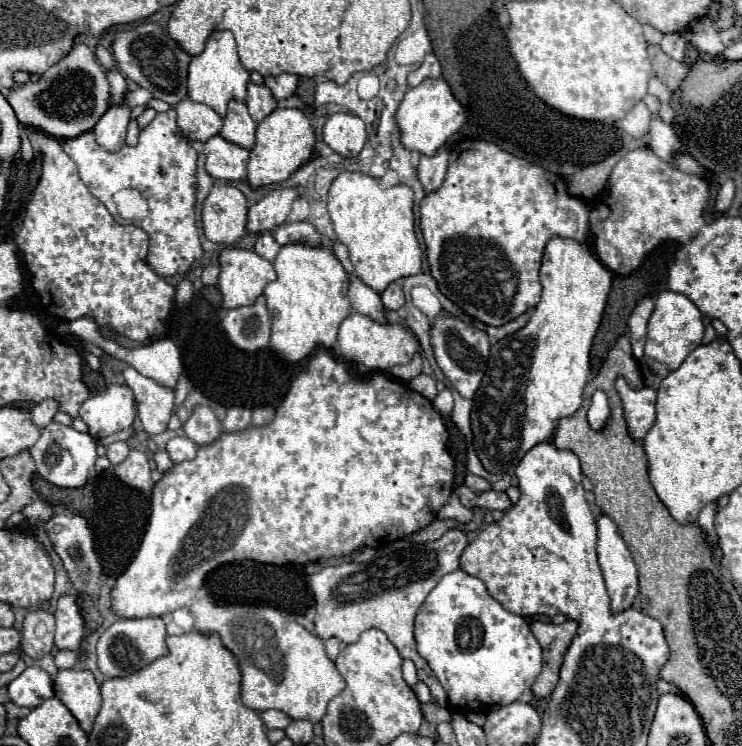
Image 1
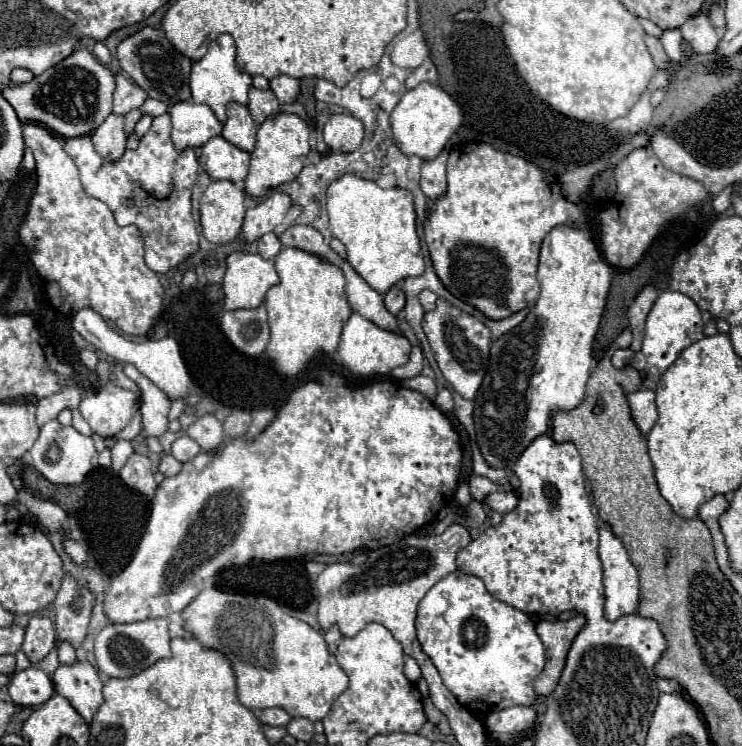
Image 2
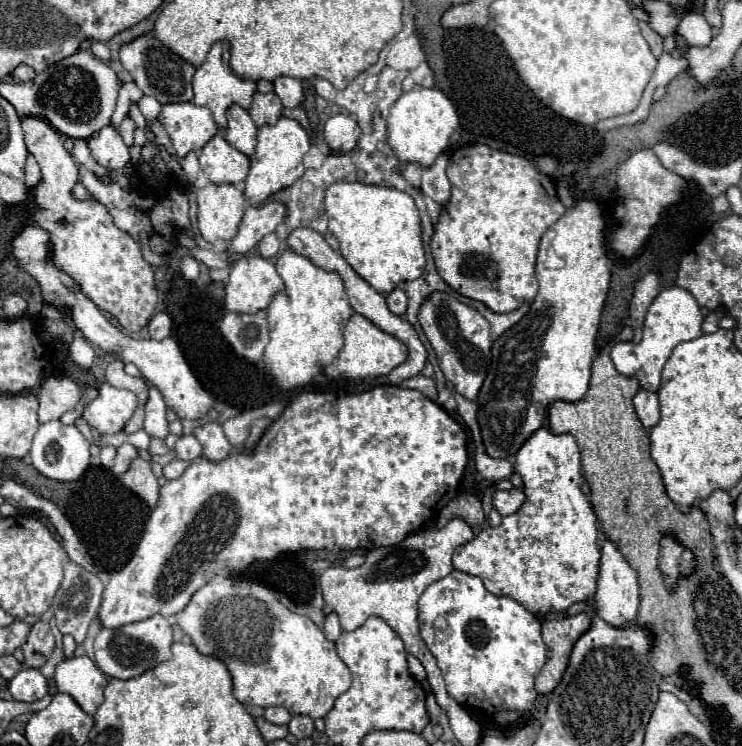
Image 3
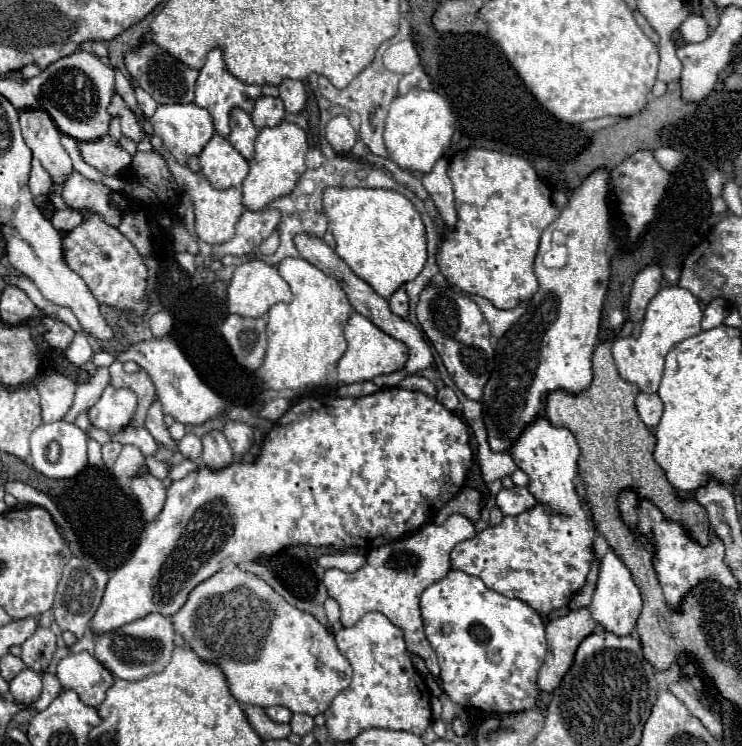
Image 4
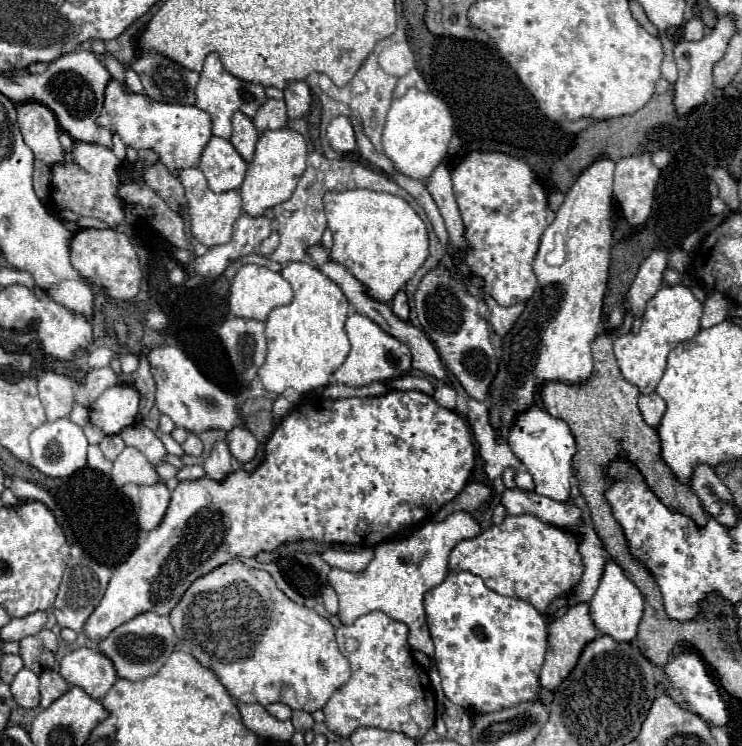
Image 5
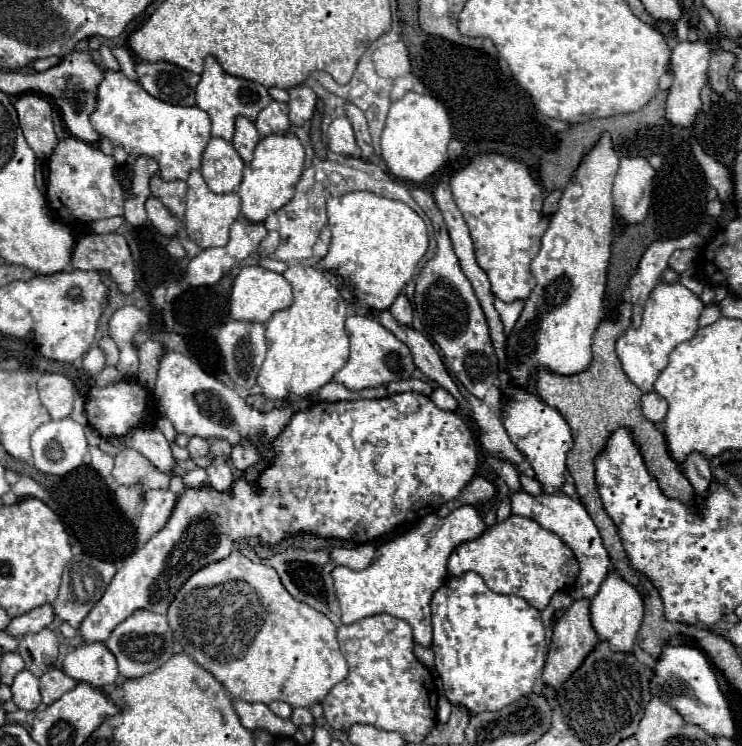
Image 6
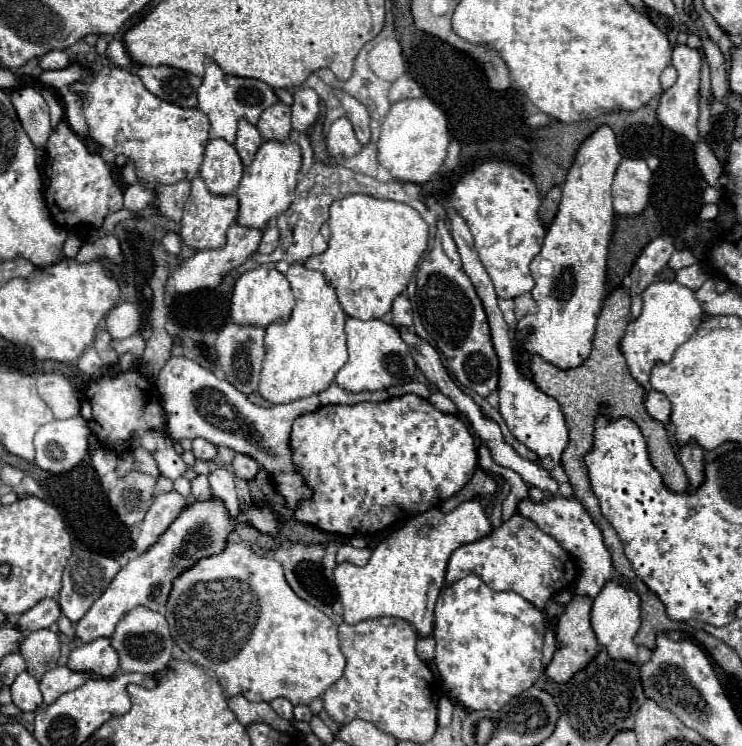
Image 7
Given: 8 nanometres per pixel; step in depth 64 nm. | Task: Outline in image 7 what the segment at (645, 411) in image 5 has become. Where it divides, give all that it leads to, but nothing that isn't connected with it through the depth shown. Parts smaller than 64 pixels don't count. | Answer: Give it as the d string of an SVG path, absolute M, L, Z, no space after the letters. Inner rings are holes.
M656 390L648 392L646 410L654 420L658 420L662 424L670 422L670 400L662 392L656 392Z

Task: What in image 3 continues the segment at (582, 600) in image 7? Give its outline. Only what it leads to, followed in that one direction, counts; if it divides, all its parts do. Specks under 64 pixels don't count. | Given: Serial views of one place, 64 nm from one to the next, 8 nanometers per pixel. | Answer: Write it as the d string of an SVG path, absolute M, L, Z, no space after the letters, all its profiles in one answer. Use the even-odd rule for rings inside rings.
M588 612L544 622L542 638L548 646L548 660L536 676L536 690L540 694L550 694L556 688L568 666L568 658L576 640L590 628L590 624L592 618Z

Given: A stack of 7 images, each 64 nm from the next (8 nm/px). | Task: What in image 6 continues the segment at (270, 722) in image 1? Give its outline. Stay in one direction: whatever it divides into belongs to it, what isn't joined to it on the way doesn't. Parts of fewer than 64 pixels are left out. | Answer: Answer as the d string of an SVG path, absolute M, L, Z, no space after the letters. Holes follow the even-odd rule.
M282 700L272 702L268 708L270 708L276 716L280 716L280 718L290 718L290 716L292 716L292 706L286 704L286 702L282 702Z

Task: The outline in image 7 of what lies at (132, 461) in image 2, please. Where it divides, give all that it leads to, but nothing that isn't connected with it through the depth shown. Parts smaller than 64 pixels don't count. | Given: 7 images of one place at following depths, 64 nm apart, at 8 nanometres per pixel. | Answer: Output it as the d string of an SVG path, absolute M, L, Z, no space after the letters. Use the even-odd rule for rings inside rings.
M178 492L156 494L152 508L148 510L144 522L138 526L138 536L134 540L136 550L142 554L146 552L166 530L168 526L180 516L180 512L190 504L188 498L180 496Z

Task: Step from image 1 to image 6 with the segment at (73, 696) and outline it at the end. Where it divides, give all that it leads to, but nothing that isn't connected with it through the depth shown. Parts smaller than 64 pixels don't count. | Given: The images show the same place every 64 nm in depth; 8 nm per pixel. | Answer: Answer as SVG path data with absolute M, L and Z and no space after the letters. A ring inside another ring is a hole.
M104 642L82 644L74 648L64 658L64 672L68 676L88 682L96 688L108 688L118 680L118 664L114 654L104 646Z

